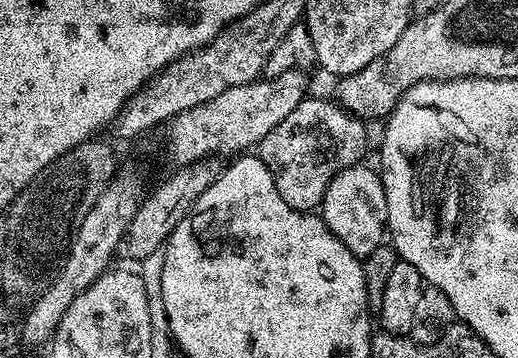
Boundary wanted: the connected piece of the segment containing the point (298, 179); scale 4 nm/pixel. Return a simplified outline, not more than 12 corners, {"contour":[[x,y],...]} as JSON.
{"contour":[[302,99],[257,144],[277,193],[314,212],[362,164],[369,127]]}

